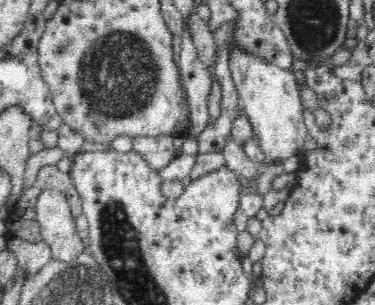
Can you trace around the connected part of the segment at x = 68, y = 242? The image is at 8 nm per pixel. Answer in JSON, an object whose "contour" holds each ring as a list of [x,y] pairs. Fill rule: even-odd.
{"contour":[[[44,190],[36,201],[36,212],[40,234],[51,246],[52,257],[72,260],[86,250],[86,241],[76,230],[72,200],[60,190]]]}

